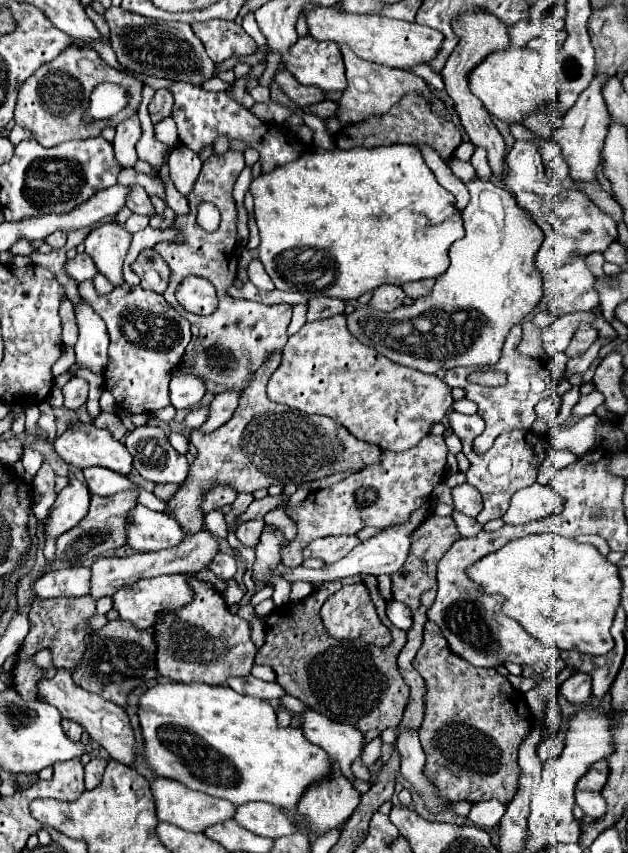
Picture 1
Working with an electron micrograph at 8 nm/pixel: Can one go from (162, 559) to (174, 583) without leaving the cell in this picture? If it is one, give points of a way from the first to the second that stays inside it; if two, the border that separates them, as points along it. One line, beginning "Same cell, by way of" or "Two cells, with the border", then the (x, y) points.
Two cells, with the border (112, 597), (123, 586), (130, 586), (143, 578), (169, 574), (197, 573), (208, 570)

